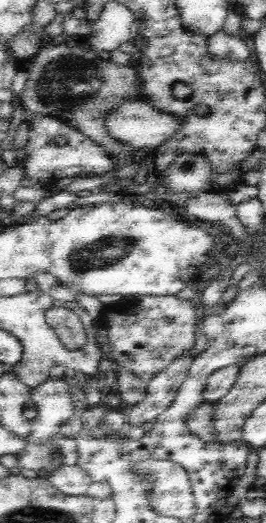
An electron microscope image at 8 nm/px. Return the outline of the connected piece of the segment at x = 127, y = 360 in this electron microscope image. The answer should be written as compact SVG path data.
M146 295L134 302L120 300L114 305L105 305L97 322L109 333L107 357L130 369L136 379L148 385L160 371L193 351L198 314L197 295L187 301L176 296Z

